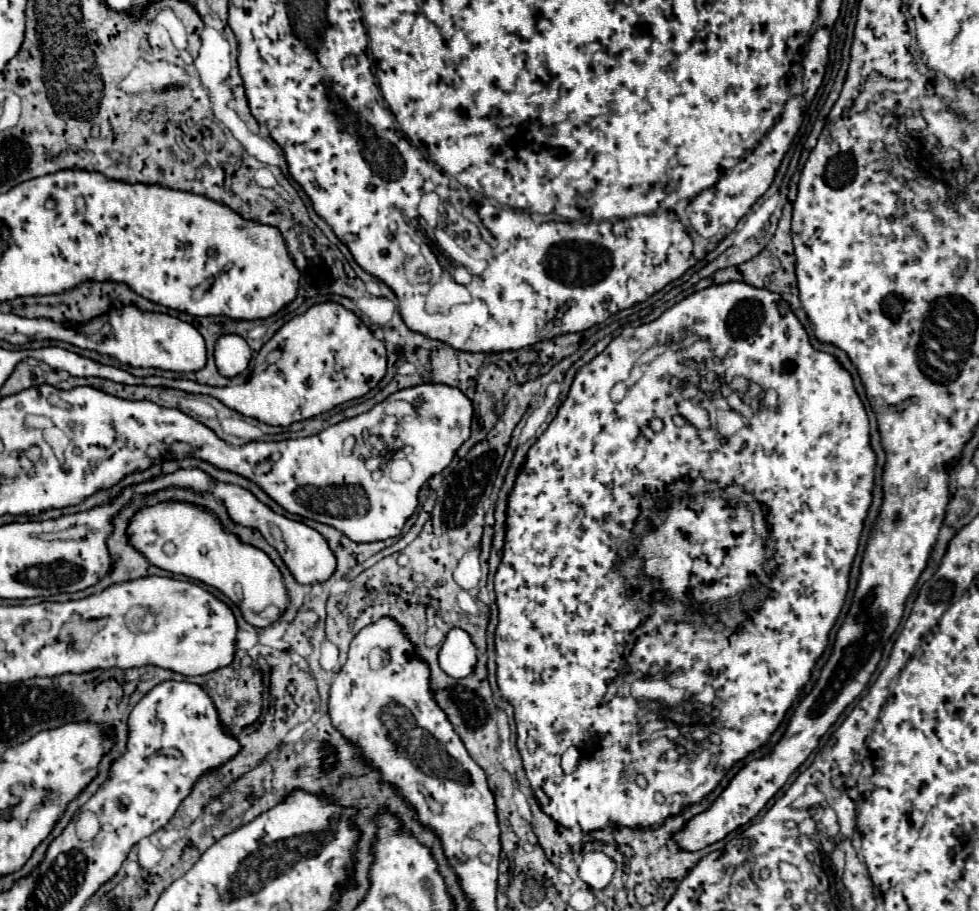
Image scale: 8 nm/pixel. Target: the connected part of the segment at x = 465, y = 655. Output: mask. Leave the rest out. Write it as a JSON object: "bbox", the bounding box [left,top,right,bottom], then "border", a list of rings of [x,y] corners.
{"bbox":[439,628,477,678],"border":[[[453,628],[439,652],[439,664],[451,678],[465,678],[477,666],[477,648],[463,628]]]}

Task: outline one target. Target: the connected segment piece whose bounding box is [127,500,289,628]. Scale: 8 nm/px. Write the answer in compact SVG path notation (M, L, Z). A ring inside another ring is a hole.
M165 500L155 506L141 508L131 516L127 524L127 538L129 546L143 554L149 564L185 576L189 574L193 580L221 590L241 608L243 618L247 622L253 622L253 626L257 628L265 628L277 620L263 616L269 606L279 608L281 614L289 606L289 592L285 588L283 574L271 562L271 558L263 558L263 550L259 548L245 548L245 542L237 540L237 536L227 532L221 526L221 520L205 506ZM181 530L185 530L185 540L181 540Z

